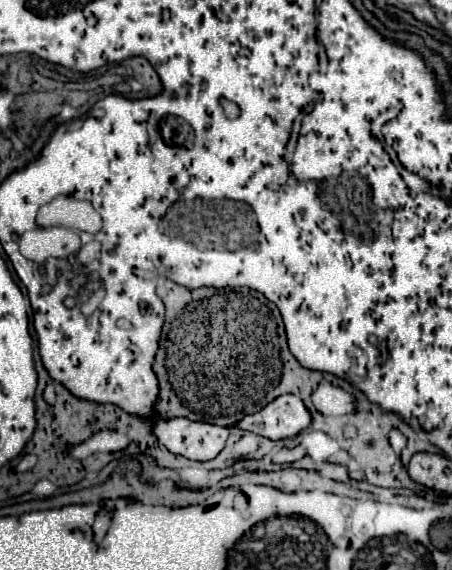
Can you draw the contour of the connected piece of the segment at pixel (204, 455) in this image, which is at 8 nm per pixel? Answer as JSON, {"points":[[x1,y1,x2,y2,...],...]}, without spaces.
{"points":[[182,418,166,420,166,424,158,424,154,432,158,436,158,442,162,442,170,452,200,462,214,460,214,456,218,456,224,448,230,434,228,428]]}

